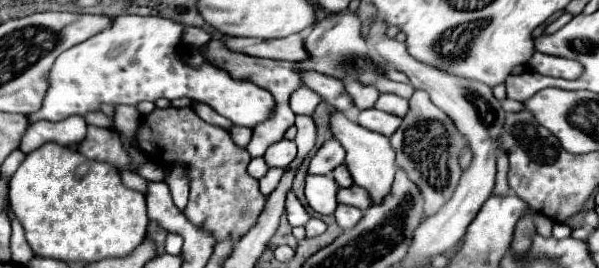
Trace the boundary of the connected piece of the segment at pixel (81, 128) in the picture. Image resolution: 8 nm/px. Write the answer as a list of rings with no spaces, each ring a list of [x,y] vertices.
[[[70,115],[62,121],[38,121],[30,125],[22,137],[22,153],[28,155],[30,151],[38,149],[44,143],[58,143],[58,145],[74,145],[86,137],[86,121],[80,115]]]

